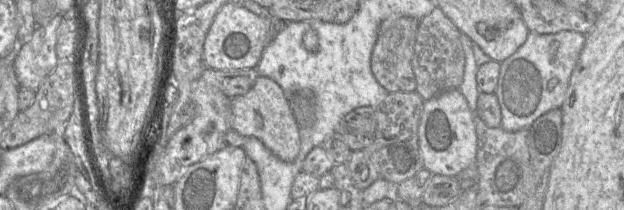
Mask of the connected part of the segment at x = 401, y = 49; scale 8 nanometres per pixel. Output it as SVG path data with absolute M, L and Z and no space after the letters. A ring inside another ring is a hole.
M390 16L378 31L378 37L371 54L371 70L389 93L416 91L416 79L412 68L414 44L420 20L409 16Z

